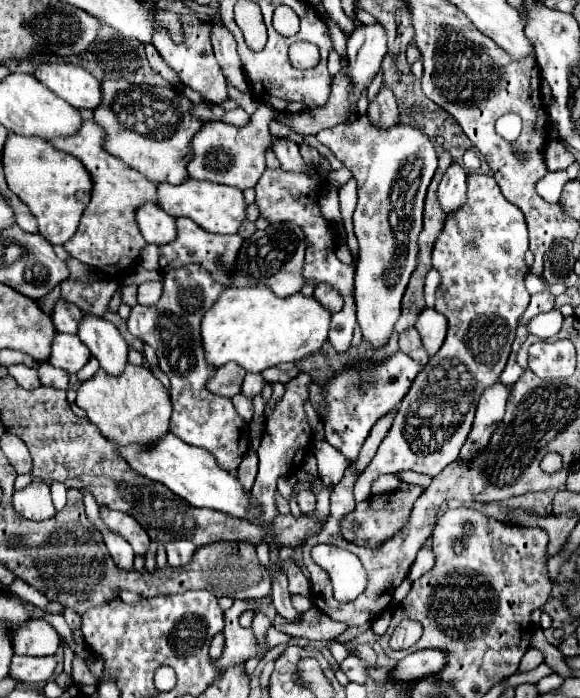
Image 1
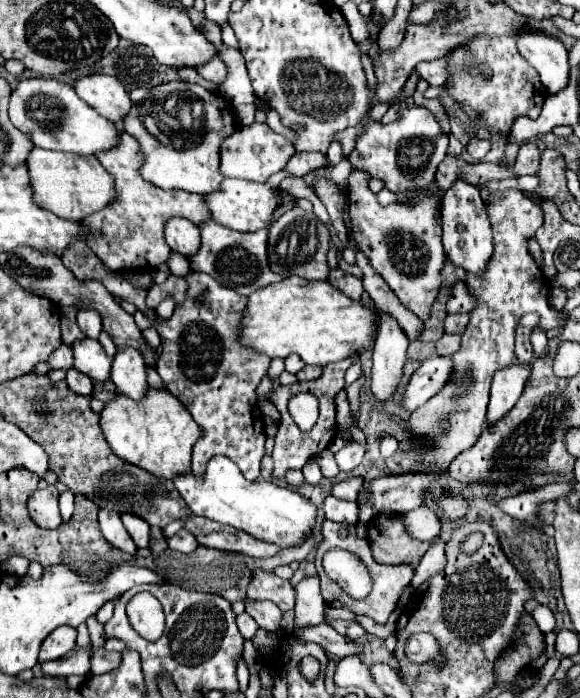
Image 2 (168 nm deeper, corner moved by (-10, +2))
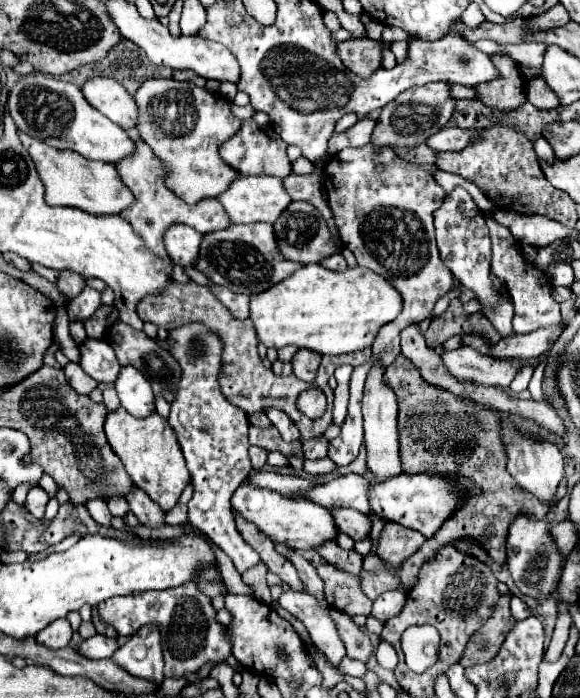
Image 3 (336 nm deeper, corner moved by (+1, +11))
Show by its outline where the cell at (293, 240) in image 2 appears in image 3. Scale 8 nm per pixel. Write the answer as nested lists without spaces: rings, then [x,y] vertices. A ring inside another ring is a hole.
[[[305,201],[289,203],[285,213],[281,213],[281,217],[273,223],[273,229],[275,229],[277,247],[279,247],[281,255],[289,261],[295,261],[295,263],[301,263],[301,265],[321,263],[325,257],[335,253],[335,245],[333,245],[329,227],[311,203],[305,203]]]

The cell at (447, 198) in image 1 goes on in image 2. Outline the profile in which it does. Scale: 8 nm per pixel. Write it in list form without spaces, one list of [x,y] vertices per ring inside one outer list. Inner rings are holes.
[[[456,180],[450,186],[450,190],[442,196],[442,226],[444,226],[442,244],[448,260],[470,274],[482,276],[484,268],[492,258],[494,242],[492,242],[492,224],[488,222],[488,210],[476,186],[464,180]]]

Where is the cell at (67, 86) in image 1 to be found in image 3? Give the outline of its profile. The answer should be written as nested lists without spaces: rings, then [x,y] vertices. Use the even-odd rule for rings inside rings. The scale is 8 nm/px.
[[[93,77],[83,85],[81,91],[89,101],[89,105],[99,109],[105,117],[115,121],[119,127],[123,129],[135,127],[137,105],[119,81],[109,77]]]

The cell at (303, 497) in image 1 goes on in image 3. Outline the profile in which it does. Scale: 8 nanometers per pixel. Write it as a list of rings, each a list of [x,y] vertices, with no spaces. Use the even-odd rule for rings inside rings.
[[[333,507],[329,511],[333,513],[333,519],[335,519],[337,527],[341,531],[345,531],[347,535],[351,535],[355,541],[369,535],[371,521],[361,511],[357,511],[357,509],[341,509],[341,507]]]

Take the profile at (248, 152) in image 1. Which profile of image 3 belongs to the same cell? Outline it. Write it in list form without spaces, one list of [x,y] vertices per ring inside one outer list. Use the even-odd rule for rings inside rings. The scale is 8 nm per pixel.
[[[245,119],[241,123],[239,131],[219,147],[219,155],[227,165],[231,165],[241,175],[267,173],[267,175],[277,175],[283,179],[291,173],[291,161],[287,159],[285,149],[287,149],[285,141],[281,141],[281,137],[277,137],[277,133],[273,131],[271,125],[265,125],[265,129],[263,127],[257,129],[257,123],[253,119]]]

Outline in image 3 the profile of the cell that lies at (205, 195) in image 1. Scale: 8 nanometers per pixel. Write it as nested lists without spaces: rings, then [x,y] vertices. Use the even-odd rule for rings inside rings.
[[[239,175],[217,199],[225,207],[225,213],[233,223],[273,223],[291,203],[287,191],[283,189],[283,179],[273,175]]]

